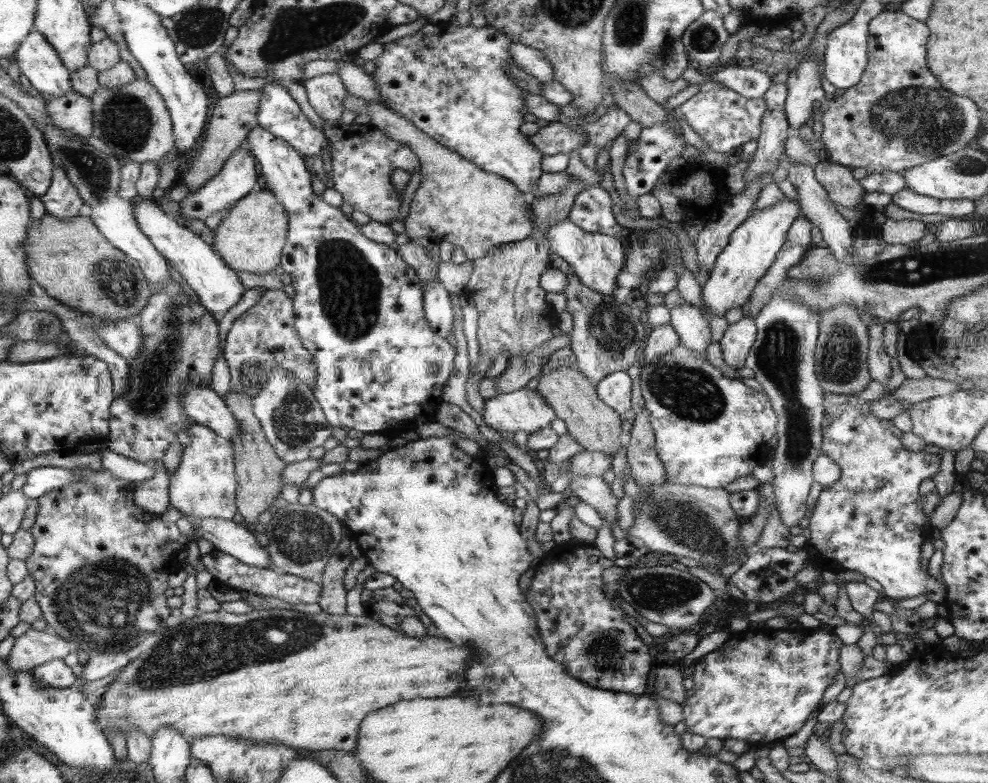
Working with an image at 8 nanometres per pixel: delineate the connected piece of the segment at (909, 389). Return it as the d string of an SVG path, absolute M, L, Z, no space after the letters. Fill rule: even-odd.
M927 375L927 377L922 379L910 379L906 377L898 389L894 391L885 390L884 397L892 395L907 400L912 404L918 404L918 402L922 402L923 400L936 398L936 396L946 396L953 392L958 392L958 390L960 390L958 383L932 378Z

